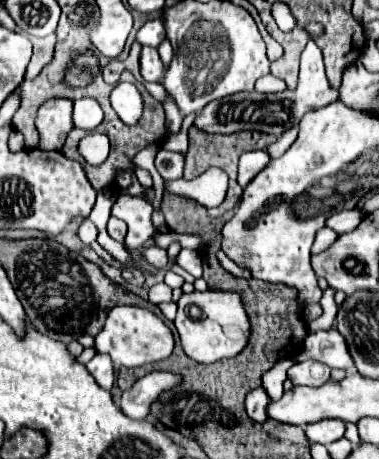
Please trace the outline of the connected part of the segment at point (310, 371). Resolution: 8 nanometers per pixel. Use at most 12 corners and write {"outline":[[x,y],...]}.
{"outline":[[297,362],[289,368],[295,386],[329,382],[331,368],[321,362]]}

